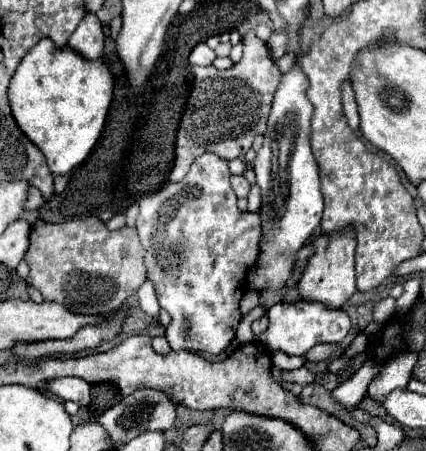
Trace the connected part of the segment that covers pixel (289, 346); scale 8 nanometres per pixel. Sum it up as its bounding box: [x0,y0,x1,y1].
[258,303,350,355]

